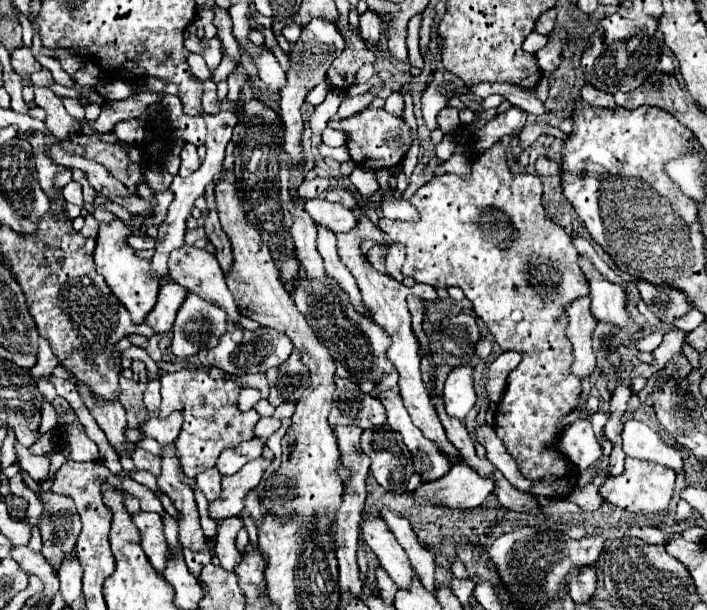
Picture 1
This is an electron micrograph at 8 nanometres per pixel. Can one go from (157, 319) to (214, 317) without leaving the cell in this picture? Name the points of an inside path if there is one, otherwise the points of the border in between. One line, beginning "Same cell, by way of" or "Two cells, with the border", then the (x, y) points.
Two cells, with the border (170, 334), (176, 319), (176, 314), (178, 313), (179, 307), (182, 305), (184, 298), (186, 298), (187, 292)

